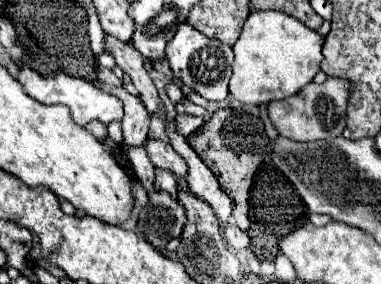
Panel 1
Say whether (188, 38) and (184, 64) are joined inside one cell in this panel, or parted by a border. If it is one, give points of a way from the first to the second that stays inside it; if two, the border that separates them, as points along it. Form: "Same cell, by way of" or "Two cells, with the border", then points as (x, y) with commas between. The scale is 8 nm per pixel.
Same cell, by way of (185, 51)

